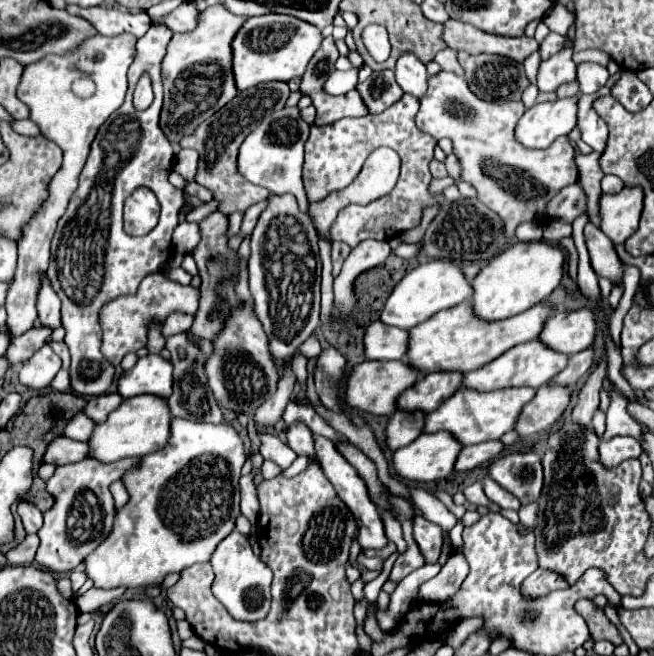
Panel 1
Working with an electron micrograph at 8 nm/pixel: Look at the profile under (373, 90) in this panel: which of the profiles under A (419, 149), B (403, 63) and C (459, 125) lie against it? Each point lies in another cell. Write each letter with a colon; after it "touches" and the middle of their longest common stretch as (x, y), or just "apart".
A: touches (388, 106)
B: touches (397, 82)
C: apart

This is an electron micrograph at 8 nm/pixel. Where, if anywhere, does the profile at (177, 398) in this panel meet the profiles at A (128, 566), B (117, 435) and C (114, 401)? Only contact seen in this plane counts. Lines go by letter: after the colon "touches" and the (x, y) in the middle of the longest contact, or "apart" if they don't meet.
A: touches (198, 420)
B: touches (169, 408)
C: apart

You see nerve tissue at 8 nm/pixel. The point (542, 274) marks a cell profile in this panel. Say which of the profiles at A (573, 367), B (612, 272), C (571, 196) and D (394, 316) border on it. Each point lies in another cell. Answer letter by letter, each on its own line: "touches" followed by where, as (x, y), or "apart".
A: apart
B: apart
C: apart
D: touches (472, 291)

